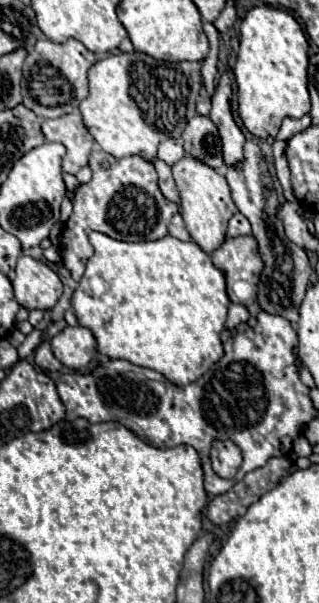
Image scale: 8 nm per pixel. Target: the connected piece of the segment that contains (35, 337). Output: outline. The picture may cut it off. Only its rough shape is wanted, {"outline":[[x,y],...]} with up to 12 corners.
{"outline":[[31,331],[17,347],[19,359],[25,359],[39,345],[41,331]]}

